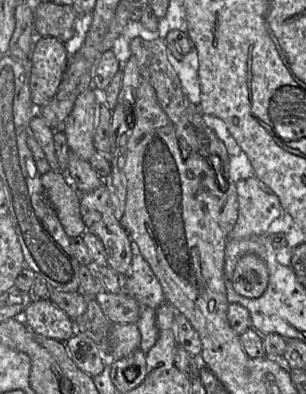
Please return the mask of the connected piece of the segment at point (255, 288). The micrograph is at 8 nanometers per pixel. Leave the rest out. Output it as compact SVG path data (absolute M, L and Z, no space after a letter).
M255 254L243 255L232 277L234 290L246 298L258 298L266 290L269 271L266 261Z

